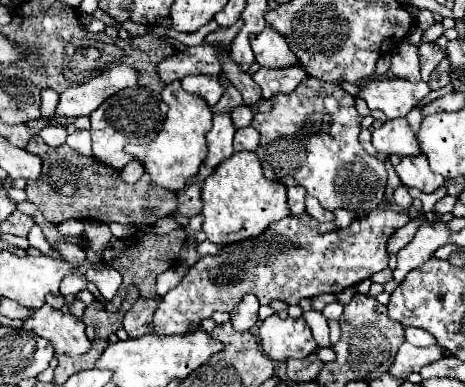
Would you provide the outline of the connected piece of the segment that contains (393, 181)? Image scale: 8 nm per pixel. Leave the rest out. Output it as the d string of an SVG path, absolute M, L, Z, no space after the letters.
M388 159L388 165L386 165L386 169L388 169L388 185L386 185L386 199L390 201L390 199L392 199L392 193L396 191L396 187L400 187L400 185L402 185L402 181L400 181L400 177L396 175L396 171L394 171L394 165L390 163L390 159Z

